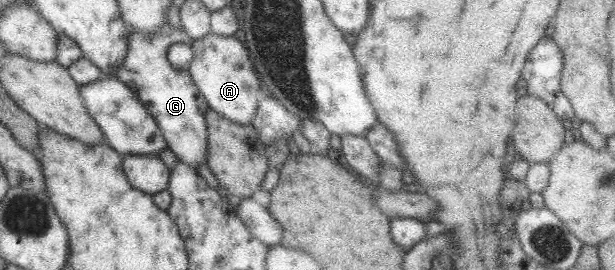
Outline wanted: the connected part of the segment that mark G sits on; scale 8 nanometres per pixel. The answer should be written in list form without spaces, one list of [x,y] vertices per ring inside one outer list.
[[[169,23],[160,24],[152,33],[129,31],[127,52],[114,76],[130,88],[160,128],[169,148],[179,161],[197,170],[198,164],[206,162],[207,129],[204,114],[208,109],[206,100],[194,85],[188,69],[175,69],[167,60],[170,44],[190,45],[192,38],[182,29]]]

